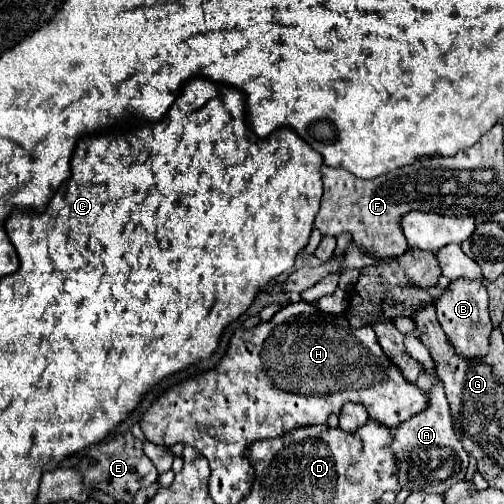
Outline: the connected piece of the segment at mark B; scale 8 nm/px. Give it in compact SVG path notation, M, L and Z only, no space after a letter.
M455 279L455 283L449 283L449 287L445 287L443 295L439 297L437 319L447 335L447 341L455 347L455 353L463 355L465 359L485 359L485 355L489 353L489 335L493 331L493 325L489 319L487 303L487 287L471 279Z

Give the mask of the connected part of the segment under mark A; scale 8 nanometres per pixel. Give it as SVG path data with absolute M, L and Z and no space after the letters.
M415 333L405 335L405 347L407 347L407 355L411 355L411 359L421 363L423 371L429 373L435 379L435 383L427 391L427 395L429 395L427 407L419 415L413 415L411 419L403 421L399 427L391 429L391 433L393 433L391 451L397 457L397 465L401 467L401 475L399 475L401 479L405 479L405 471L407 471L405 487L409 487L409 491L427 491L427 493L443 495L449 487L453 487L457 481L461 481L465 477L467 465L469 465L469 455L453 431L453 419L449 415L447 399L443 395L443 385L439 383L439 375L435 371L435 361L433 361L429 349L417 339Z

